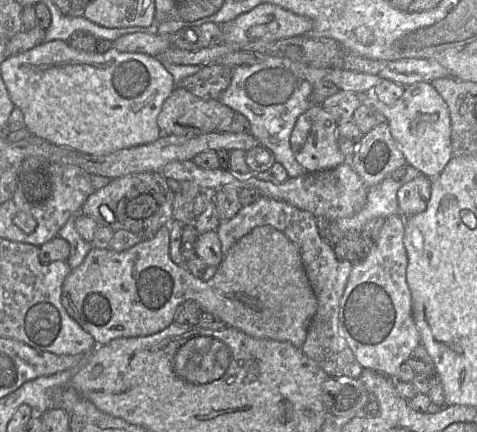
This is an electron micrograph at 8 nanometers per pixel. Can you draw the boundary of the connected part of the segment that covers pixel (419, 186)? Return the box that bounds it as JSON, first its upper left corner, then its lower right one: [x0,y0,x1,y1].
[398,174,431,218]

